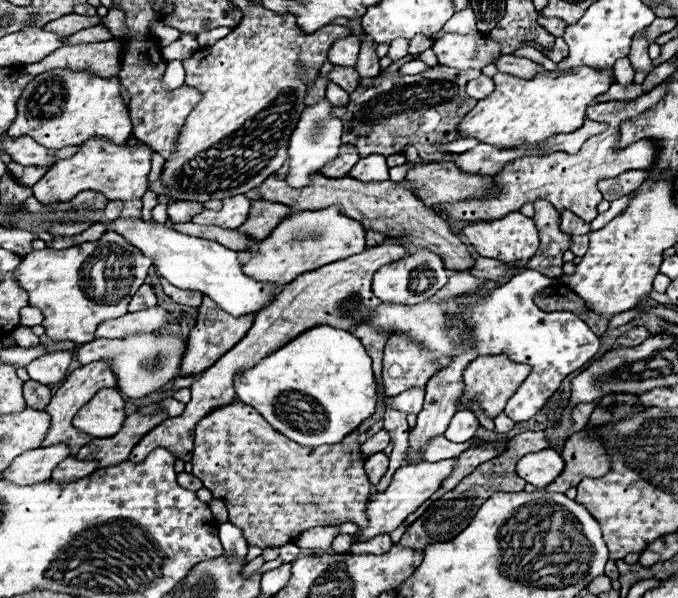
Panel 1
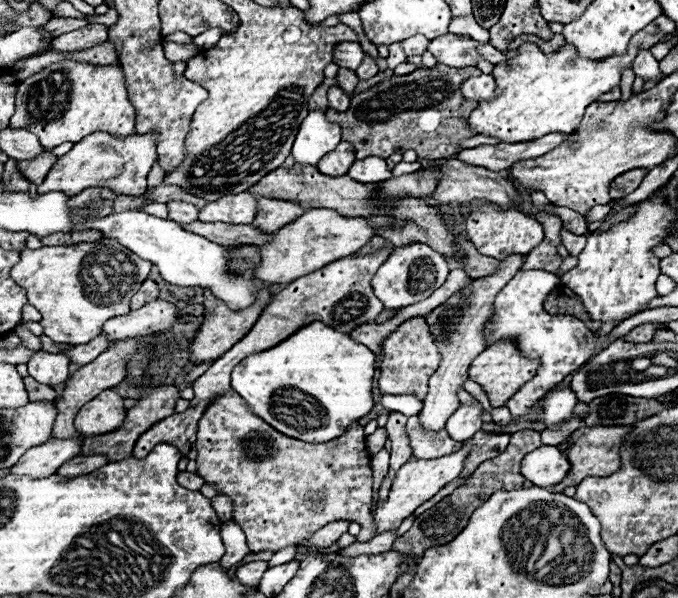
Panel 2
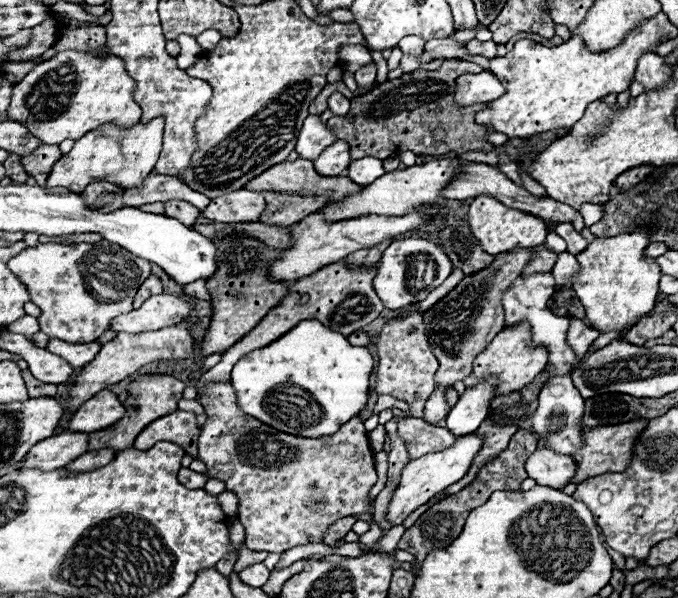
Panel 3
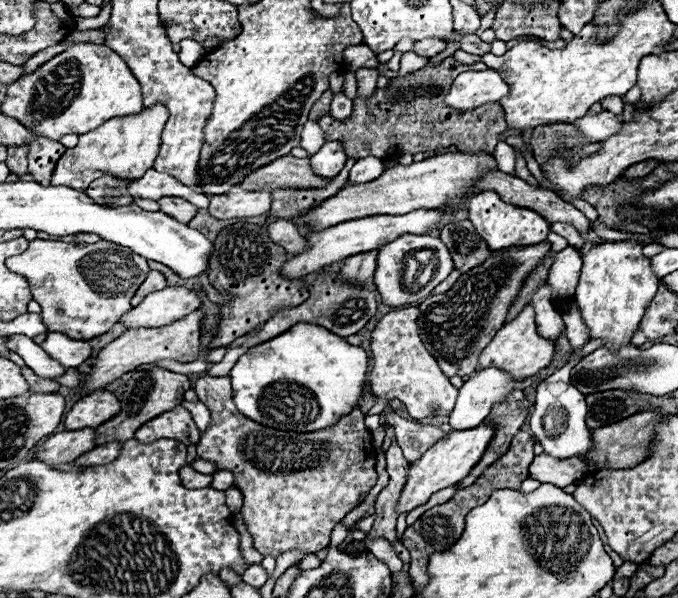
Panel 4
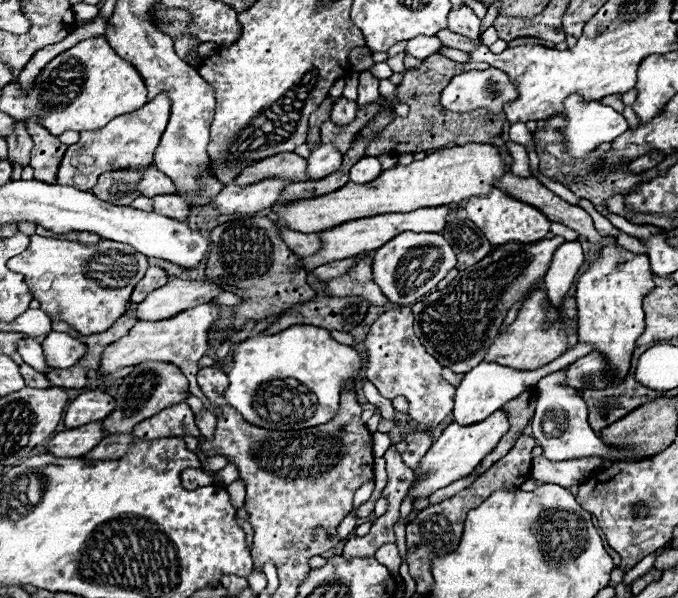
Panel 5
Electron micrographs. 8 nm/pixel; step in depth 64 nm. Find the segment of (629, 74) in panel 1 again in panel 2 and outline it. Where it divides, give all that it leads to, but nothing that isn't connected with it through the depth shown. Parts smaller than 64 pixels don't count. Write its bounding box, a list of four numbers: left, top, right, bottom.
[620,69,635,101]

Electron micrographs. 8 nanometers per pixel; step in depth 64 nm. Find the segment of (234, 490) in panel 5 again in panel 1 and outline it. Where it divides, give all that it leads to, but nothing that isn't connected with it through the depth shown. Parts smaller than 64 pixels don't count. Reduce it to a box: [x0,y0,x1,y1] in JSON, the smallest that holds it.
[210,500,228,524]

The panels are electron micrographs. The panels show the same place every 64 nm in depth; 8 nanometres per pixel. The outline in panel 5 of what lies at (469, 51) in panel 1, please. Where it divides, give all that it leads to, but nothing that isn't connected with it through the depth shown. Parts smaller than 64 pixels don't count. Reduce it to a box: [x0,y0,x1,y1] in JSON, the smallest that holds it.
[406,36,442,60]

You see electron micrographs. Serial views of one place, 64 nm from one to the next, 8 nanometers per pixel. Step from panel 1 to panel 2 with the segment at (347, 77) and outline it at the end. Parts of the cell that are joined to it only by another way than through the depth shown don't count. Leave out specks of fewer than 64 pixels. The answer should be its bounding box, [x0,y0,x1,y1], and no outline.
[336,68,358,94]

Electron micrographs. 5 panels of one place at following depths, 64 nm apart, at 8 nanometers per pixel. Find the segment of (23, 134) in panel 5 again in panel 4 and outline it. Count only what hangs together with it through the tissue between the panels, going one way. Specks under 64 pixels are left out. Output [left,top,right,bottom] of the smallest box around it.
[6,146,28,178]

